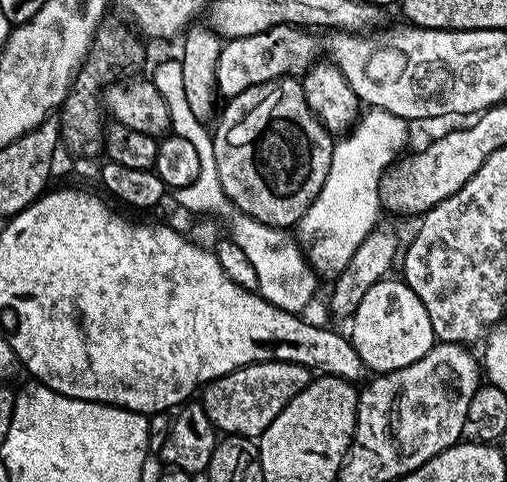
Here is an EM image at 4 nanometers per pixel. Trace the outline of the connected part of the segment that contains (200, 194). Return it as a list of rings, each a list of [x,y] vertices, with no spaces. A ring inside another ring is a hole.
[[[179,59],[164,60],[156,69],[150,73],[152,84],[162,94],[166,102],[166,110],[170,110],[170,132],[178,138],[187,138],[194,151],[198,154],[200,170],[198,178],[190,182],[190,186],[175,189],[176,204],[180,208],[185,208],[188,212],[193,212],[200,218],[215,218],[221,225],[228,224],[232,220],[232,240],[240,247],[242,255],[248,259],[248,264],[252,267],[252,272],[256,275],[255,287],[260,296],[274,306],[278,306],[287,312],[300,314],[308,302],[317,295],[316,276],[312,273],[312,268],[308,265],[308,260],[304,257],[304,252],[300,249],[300,244],[291,235],[291,231],[274,226],[266,226],[254,218],[243,214],[234,215],[232,203],[226,198],[226,194],[220,191],[218,182],[218,162],[214,162],[214,142],[212,132],[205,121],[194,118],[193,111],[186,99],[186,86],[182,82],[182,66]]]

